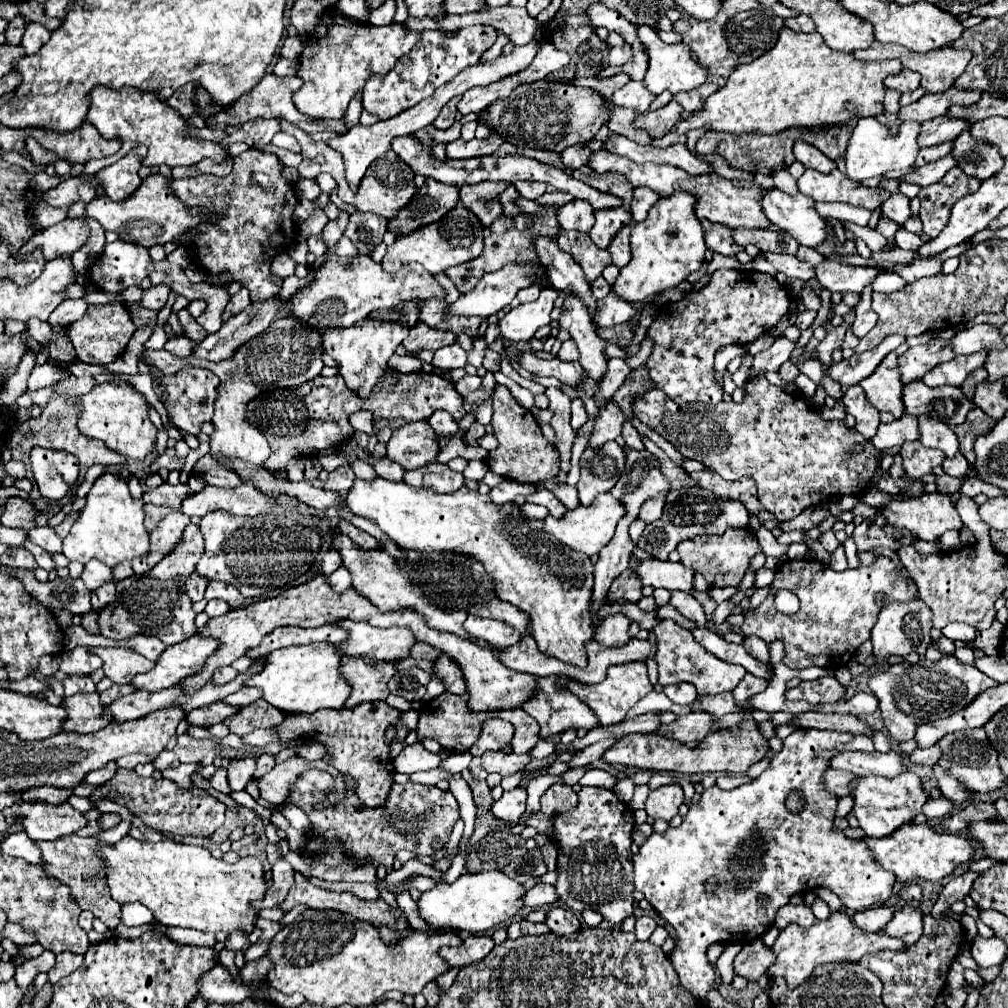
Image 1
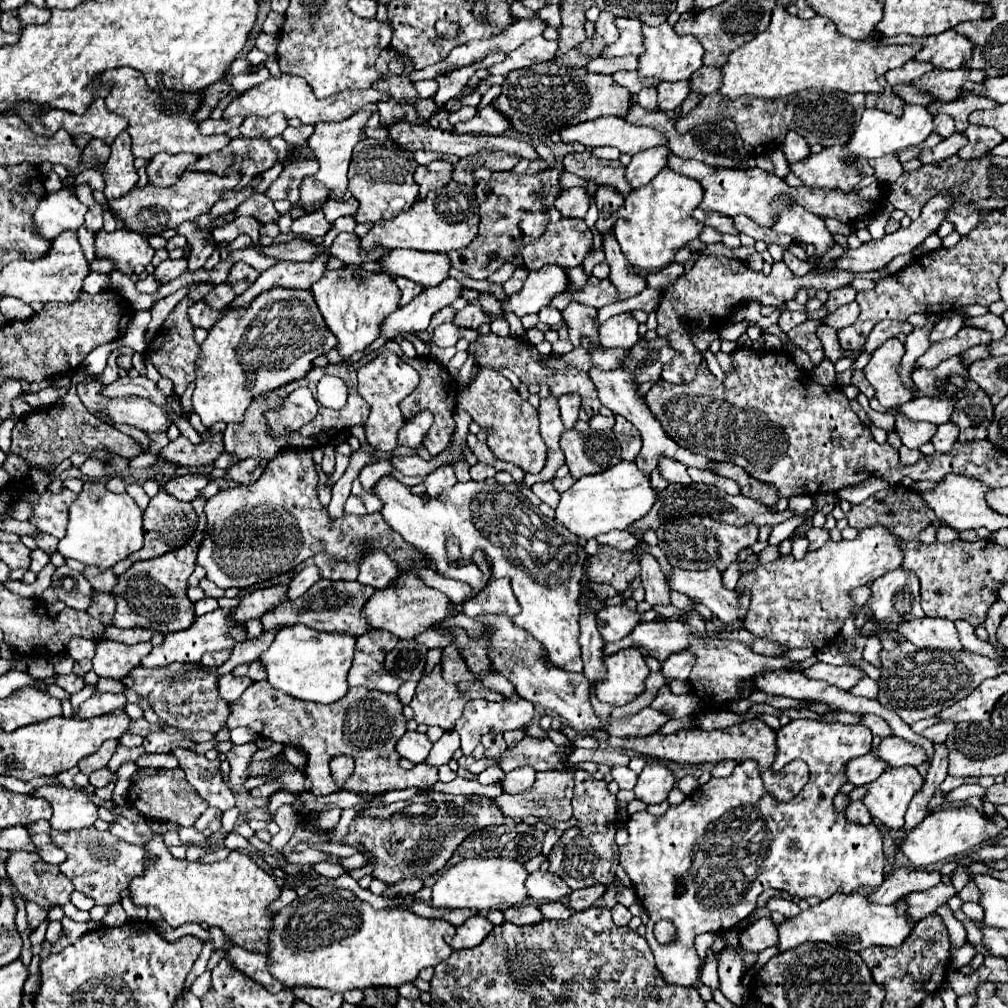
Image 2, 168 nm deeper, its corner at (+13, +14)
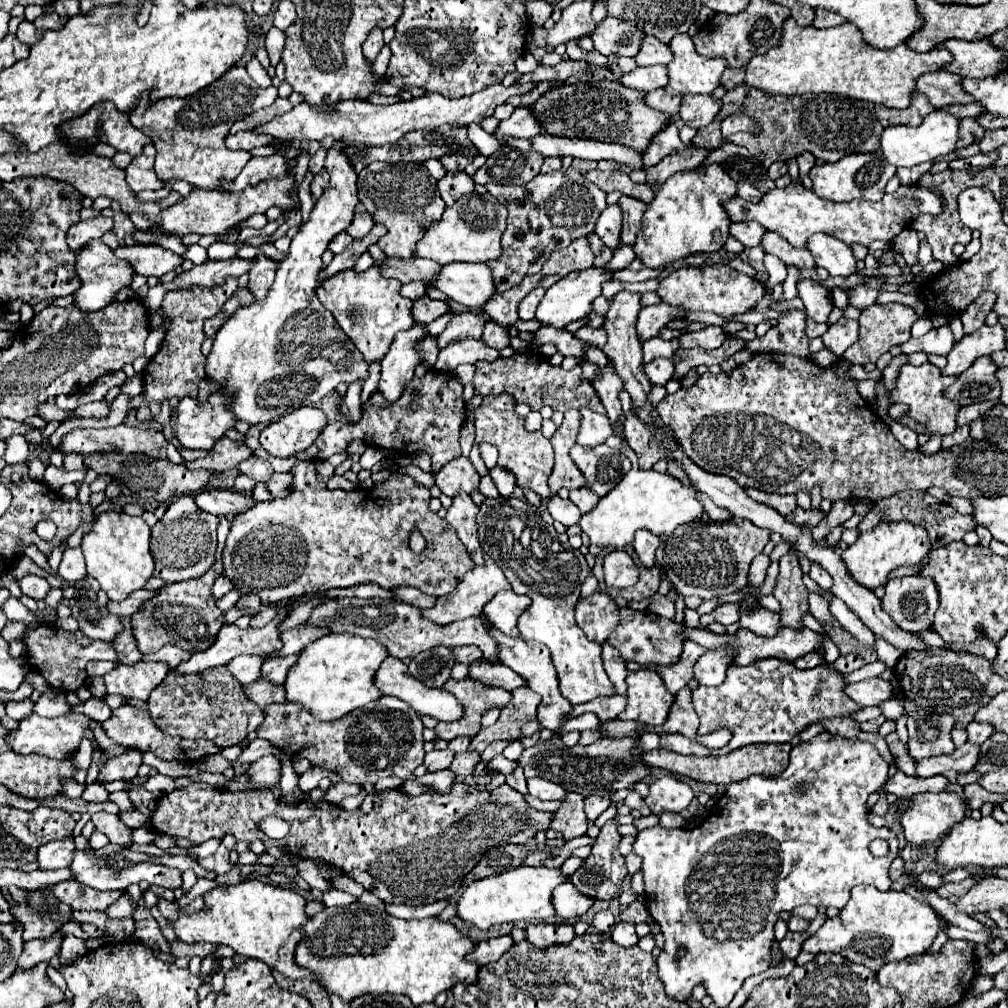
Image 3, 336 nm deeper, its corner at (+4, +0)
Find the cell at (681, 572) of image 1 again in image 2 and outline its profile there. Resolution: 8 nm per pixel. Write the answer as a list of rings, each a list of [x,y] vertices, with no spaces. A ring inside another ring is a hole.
[[[671,567],[667,581],[673,591],[693,597],[709,607],[711,613],[727,627],[735,625],[747,613],[749,599],[737,595],[735,591],[727,591],[721,583],[721,573],[713,567],[705,571],[685,571]]]

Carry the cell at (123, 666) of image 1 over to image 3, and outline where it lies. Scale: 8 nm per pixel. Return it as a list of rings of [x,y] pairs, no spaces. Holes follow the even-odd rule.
[[[136,663],[134,667],[118,665],[104,677],[106,691],[122,697],[134,697],[148,701],[152,689],[156,689],[168,675],[168,663]]]

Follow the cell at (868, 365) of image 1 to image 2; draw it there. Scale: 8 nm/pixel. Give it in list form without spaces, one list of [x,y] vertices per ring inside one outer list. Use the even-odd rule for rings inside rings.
[[[885,319],[881,323],[877,323],[871,333],[867,335],[865,343],[863,343],[863,351],[861,353],[873,353],[881,343],[885,343],[887,339],[895,337],[897,333],[911,333],[913,327],[909,323],[903,323],[903,321],[891,321],[891,319]]]

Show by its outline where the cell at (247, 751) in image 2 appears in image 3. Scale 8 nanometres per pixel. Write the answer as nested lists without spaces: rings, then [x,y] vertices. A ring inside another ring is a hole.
[[[266,755],[250,765],[248,775],[256,787],[274,787],[280,781],[280,759]]]

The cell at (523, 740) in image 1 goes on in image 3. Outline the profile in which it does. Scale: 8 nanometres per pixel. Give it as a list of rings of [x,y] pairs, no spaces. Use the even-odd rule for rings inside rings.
[[[470,677],[466,679],[448,679],[444,685],[456,699],[466,703],[466,717],[456,723],[438,723],[436,733],[440,739],[452,741],[458,735],[474,737],[480,731],[480,719],[490,707],[504,707],[510,701],[510,693],[498,687],[488,687]]]

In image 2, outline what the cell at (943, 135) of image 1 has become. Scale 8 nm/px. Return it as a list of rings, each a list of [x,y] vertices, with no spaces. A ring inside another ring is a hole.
[[[965,95],[965,97],[959,97],[955,101],[949,101],[949,103],[943,103],[943,101],[933,101],[927,105],[927,111],[931,115],[939,115],[939,113],[947,113],[955,119],[955,125],[957,125],[957,131],[961,133],[967,125],[967,117],[971,111],[975,109],[993,109],[997,103],[995,101],[989,101],[987,97],[977,97],[977,95]]]

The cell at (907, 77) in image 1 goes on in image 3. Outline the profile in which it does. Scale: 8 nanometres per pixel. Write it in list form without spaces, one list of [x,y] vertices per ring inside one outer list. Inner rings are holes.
[[[934,71],[918,79],[918,91],[924,93],[936,109],[956,103],[974,103],[974,97],[962,89],[962,77],[948,71]]]

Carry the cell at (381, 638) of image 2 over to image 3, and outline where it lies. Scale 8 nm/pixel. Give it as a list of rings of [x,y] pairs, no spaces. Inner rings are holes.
[[[388,657],[382,663],[382,667],[378,669],[378,675],[376,675],[376,683],[384,695],[392,695],[392,697],[398,697],[398,699],[410,703],[414,707],[414,711],[418,711],[418,715],[430,715],[438,721],[456,721],[456,719],[462,719],[462,715],[464,715],[464,705],[450,691],[426,687],[420,679],[410,675],[408,667],[396,657]]]

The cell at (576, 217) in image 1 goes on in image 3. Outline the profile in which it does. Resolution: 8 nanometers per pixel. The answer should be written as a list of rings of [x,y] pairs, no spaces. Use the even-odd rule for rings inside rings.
[[[608,205],[606,211],[596,221],[596,235],[606,243],[606,247],[616,249],[620,245],[622,231],[622,209],[618,205]]]

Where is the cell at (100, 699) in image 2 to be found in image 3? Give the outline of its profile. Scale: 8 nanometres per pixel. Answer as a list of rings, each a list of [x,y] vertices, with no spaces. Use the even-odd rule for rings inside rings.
[[[124,705],[124,707],[118,707],[116,711],[112,711],[112,717],[106,723],[102,723],[102,729],[118,745],[136,747],[140,751],[152,751],[156,757],[160,757],[164,761],[198,763],[206,755],[220,753],[220,747],[214,747],[214,743],[208,741],[208,739],[182,739],[182,737],[172,737],[172,735],[160,731],[156,727],[156,723],[152,721],[152,717],[150,717],[148,711],[138,709],[138,707],[132,707],[132,705]]]

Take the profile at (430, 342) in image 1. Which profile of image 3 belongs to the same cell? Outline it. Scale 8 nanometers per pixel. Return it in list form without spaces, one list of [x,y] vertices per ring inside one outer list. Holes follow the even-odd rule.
[[[464,311],[454,315],[448,327],[444,329],[444,333],[438,337],[438,345],[446,347],[452,341],[470,339],[470,337],[480,339],[486,321],[488,321],[488,315],[482,311]]]

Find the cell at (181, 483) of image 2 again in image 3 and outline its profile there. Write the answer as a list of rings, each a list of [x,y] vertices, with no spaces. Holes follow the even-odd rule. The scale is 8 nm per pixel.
[[[206,489],[200,491],[196,497],[198,507],[212,515],[238,515],[248,511],[256,501],[252,495],[244,495],[238,491],[220,491],[220,489]]]

